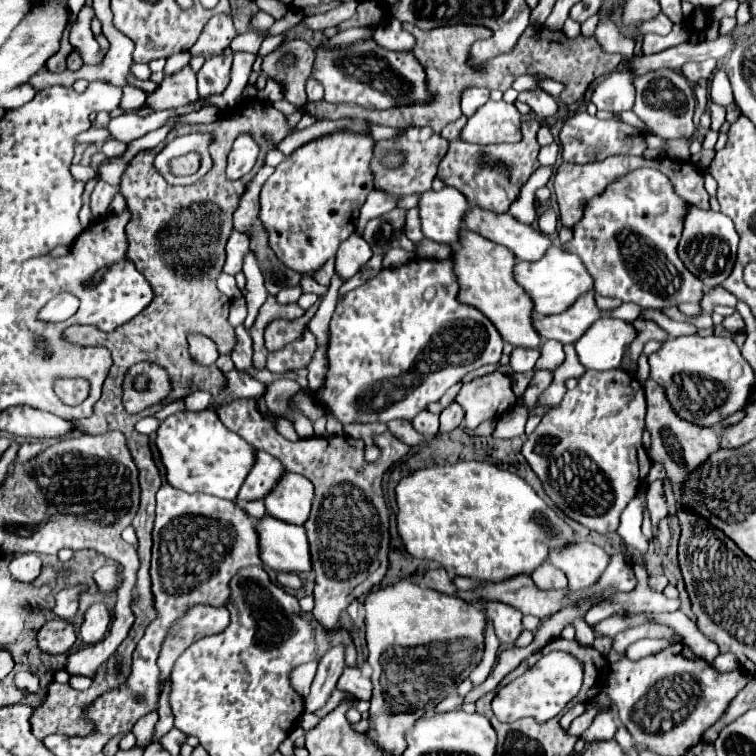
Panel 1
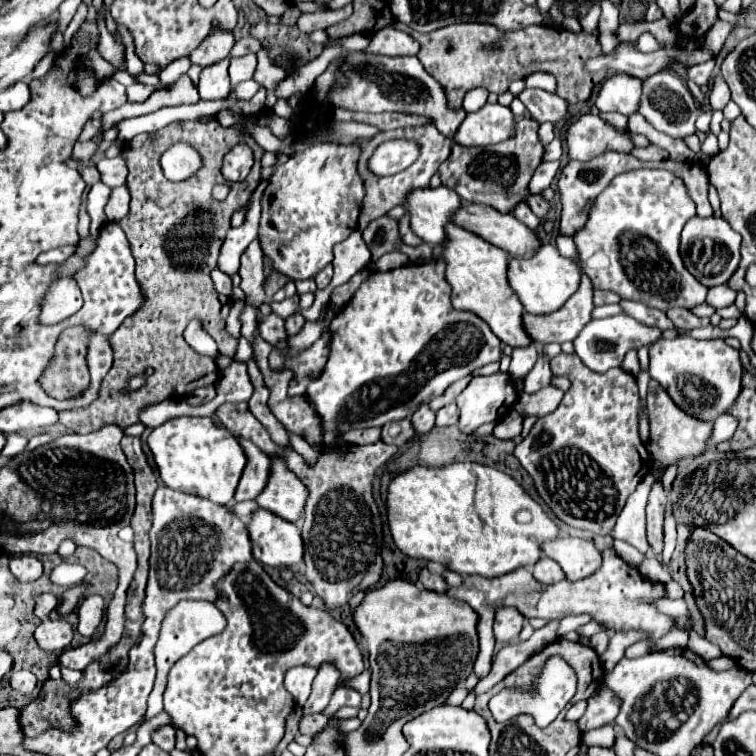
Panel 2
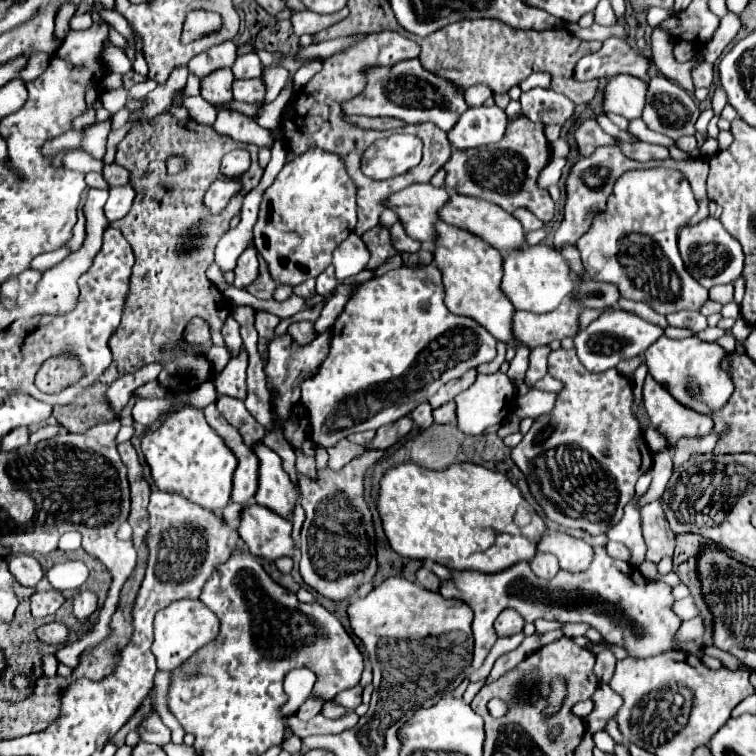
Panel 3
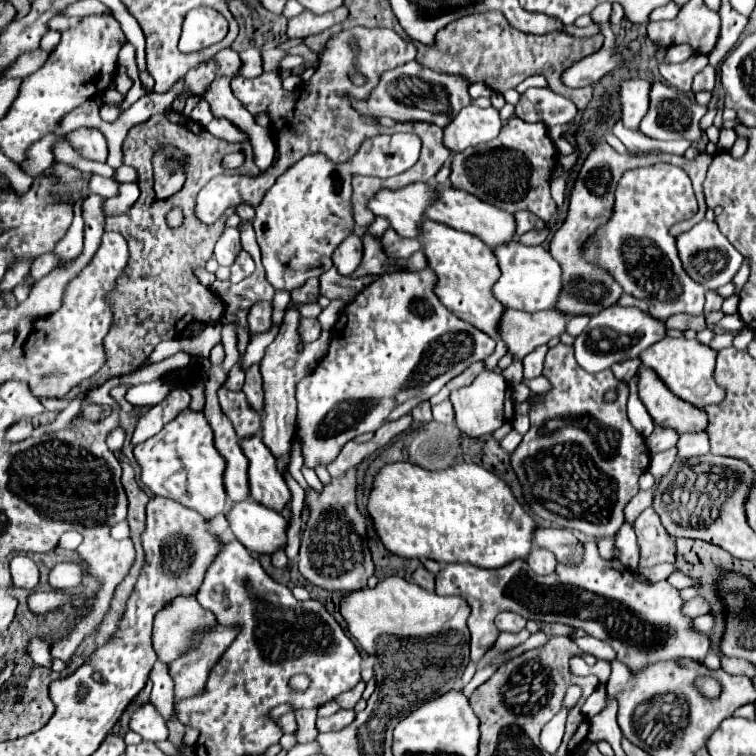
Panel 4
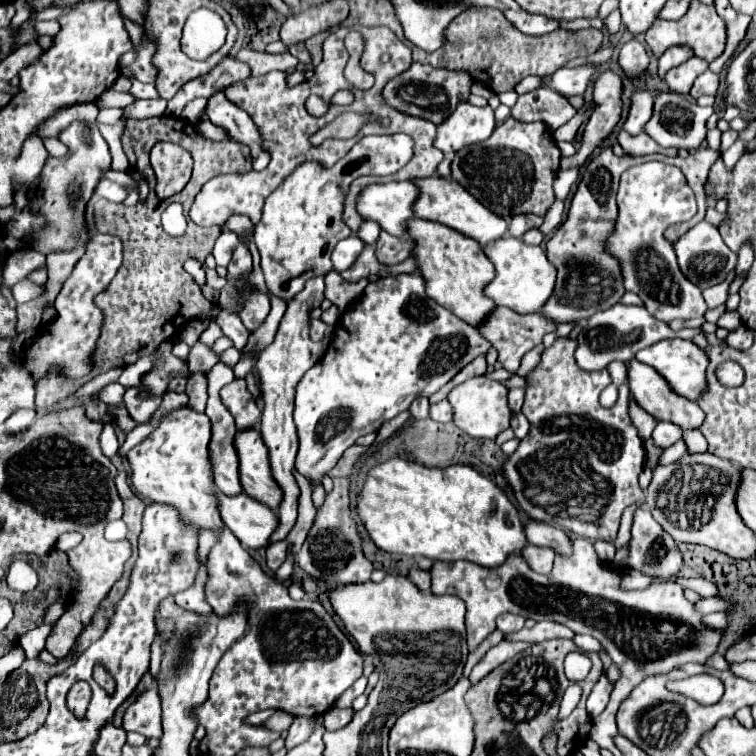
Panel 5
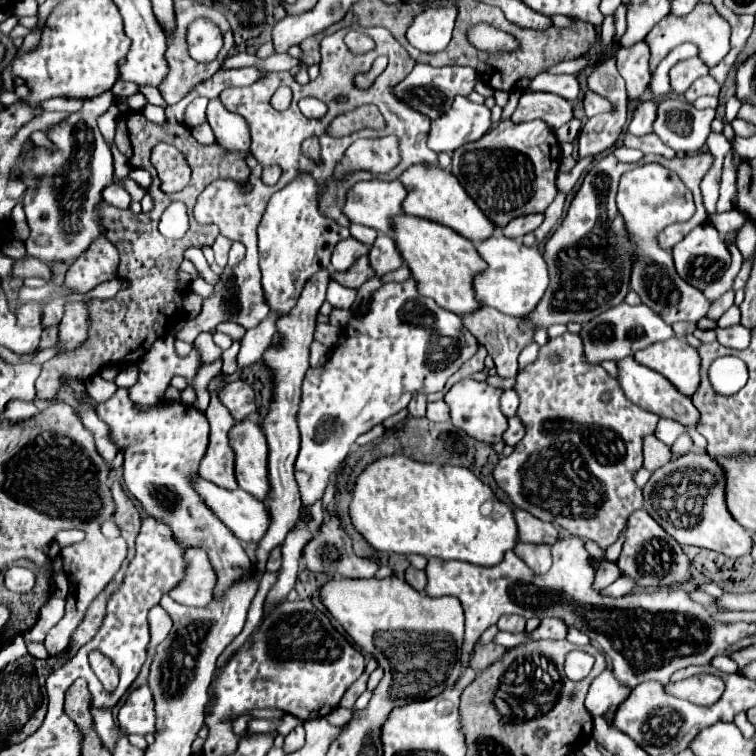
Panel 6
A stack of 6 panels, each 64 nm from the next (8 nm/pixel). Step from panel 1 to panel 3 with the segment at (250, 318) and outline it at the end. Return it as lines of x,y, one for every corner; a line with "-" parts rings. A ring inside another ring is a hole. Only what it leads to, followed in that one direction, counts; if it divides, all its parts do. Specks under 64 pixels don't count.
248,246
248,250
238,258
238,266
234,274
236,274
234,286
242,290
246,290
258,278
258,252
254,246

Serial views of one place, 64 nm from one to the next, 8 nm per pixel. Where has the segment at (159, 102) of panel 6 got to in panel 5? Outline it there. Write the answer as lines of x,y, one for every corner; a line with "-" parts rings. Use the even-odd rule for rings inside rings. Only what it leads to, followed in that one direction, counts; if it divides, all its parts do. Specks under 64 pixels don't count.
130,78
132,86
130,88
130,94
134,98
158,98
158,92
154,86
148,86
148,84
142,84
138,82
136,78

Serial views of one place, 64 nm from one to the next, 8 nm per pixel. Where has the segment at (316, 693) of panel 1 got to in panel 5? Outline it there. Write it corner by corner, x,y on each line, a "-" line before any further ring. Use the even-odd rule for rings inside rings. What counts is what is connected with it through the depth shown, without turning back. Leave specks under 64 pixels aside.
296,716
294,724
288,730
286,748
290,750
292,746
306,742
312,736
312,726
316,726
316,716

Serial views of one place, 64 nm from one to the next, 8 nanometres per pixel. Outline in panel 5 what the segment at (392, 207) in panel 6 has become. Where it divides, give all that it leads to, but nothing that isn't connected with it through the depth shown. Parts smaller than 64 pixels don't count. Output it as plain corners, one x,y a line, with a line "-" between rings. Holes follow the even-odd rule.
388,182
366,186
358,198
358,212
364,220
376,220
382,230
394,236
408,234
408,222
414,218
412,202
420,190
414,182

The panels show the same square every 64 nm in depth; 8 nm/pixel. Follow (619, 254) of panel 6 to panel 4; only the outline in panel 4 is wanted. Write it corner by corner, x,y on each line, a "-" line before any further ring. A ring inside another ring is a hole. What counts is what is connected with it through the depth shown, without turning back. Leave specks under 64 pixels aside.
602,142
598,144
590,154
588,158
584,160
582,168
578,170
578,176
576,176
576,182
572,186
572,192
570,192
570,206
568,206
568,216
564,220
564,224
558,228
558,232
554,234
554,238
550,240
550,252
552,256
560,262
562,266
562,272
564,272
564,288
562,288
562,294
560,294
560,300
556,304
556,308
564,310
564,314
570,314
570,316
576,316
576,314
588,314
588,316
594,316
598,314
600,310
612,306
618,302
618,298
622,296
622,288
620,286
614,286
614,280
608,272
604,272
602,268
598,268
596,264
590,264
584,260
584,242
588,240
588,236
592,236
596,232
598,226
606,224
608,218
612,216
612,202
614,202
614,190
616,190
616,184
620,180
620,176
630,170
630,168
638,168
638,166
648,166
648,164
656,164
656,162
666,162
666,164
674,164
674,166
680,166
692,180
692,186
694,186
694,192
696,192
696,198
698,198
698,212
690,218
690,220
684,220
680,224
676,224
672,228
672,236
678,236
686,230
690,230
694,224
698,224
704,214
706,214
706,202
704,202
704,192
702,192
702,182
706,178
706,170
712,162
712,156
708,154
698,154
694,160
688,160
684,156
674,156
674,154
658,154
658,156
642,156
642,158
636,158
636,156
622,156
618,154
610,144

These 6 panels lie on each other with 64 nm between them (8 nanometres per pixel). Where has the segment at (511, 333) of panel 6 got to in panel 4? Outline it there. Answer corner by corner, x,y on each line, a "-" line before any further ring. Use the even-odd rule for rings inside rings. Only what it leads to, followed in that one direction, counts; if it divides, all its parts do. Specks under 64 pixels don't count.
508,308
500,322
500,338
508,344
508,352
520,360
536,346
548,344
554,336
562,336
566,322
568,316
556,308
534,314

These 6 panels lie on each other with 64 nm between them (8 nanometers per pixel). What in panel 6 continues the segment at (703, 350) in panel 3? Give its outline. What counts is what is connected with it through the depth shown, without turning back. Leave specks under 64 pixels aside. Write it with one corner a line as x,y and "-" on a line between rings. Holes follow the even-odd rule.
682,338
656,342
634,354
636,362
660,372
678,392
692,396
700,386
700,354

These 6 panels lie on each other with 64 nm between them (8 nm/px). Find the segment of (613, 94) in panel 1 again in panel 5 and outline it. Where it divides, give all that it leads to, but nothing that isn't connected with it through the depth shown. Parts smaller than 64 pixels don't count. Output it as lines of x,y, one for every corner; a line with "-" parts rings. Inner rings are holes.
636,90
632,94
632,98
630,98
628,118
622,124
622,128
628,134
640,134
642,132
642,126
652,116
652,106
654,106
654,94
650,90

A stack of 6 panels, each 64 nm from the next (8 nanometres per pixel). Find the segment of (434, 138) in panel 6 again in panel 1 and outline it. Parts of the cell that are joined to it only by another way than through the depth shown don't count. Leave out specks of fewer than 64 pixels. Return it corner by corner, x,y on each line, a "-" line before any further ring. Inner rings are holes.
488,100
476,110
472,118
468,118
468,124
464,126
460,138
472,144
514,144
522,138
520,124
522,114
514,104
508,104
504,100

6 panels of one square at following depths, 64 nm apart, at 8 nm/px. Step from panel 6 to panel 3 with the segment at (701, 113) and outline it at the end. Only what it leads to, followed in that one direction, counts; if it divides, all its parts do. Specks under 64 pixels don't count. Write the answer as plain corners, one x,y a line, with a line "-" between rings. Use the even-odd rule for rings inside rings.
654,74
648,80
646,106
642,112
644,122
670,138
696,134
696,120
700,116
698,102
676,82
662,74

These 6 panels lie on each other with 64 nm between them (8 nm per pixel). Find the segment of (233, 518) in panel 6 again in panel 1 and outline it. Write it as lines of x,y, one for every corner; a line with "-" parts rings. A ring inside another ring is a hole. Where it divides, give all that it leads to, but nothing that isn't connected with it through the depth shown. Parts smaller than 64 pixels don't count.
266,516
256,526
260,534
260,558
276,572
310,572
310,546
304,526
292,526

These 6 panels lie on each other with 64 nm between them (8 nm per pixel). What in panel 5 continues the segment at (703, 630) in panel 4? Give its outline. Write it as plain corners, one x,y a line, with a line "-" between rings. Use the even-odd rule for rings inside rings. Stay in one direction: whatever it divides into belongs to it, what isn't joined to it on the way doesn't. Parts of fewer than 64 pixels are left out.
716,612
716,614
708,614
702,618
702,622
710,628
710,630
720,630
726,626
726,614
724,612

